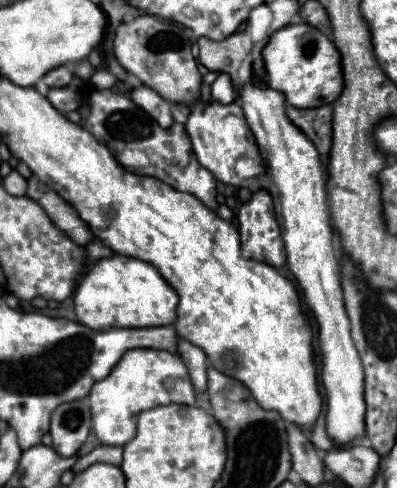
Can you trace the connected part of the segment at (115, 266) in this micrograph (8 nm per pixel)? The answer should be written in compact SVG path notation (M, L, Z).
M118 254L96 260L74 292L74 312L78 320L92 330L108 330L110 326L170 326L176 306L178 294L174 294L174 288L166 284L152 264Z

